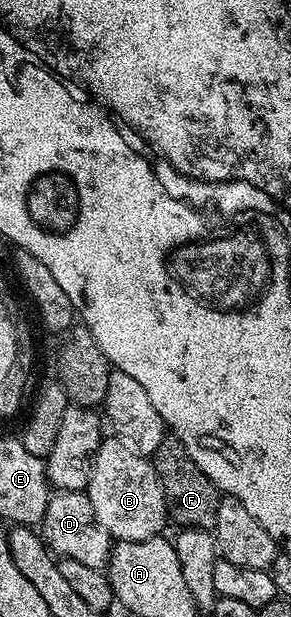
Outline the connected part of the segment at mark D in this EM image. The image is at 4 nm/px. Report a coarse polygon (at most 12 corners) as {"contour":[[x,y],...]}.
{"contour":[[82,490],[50,495],[47,549],[103,570],[112,536]]}

